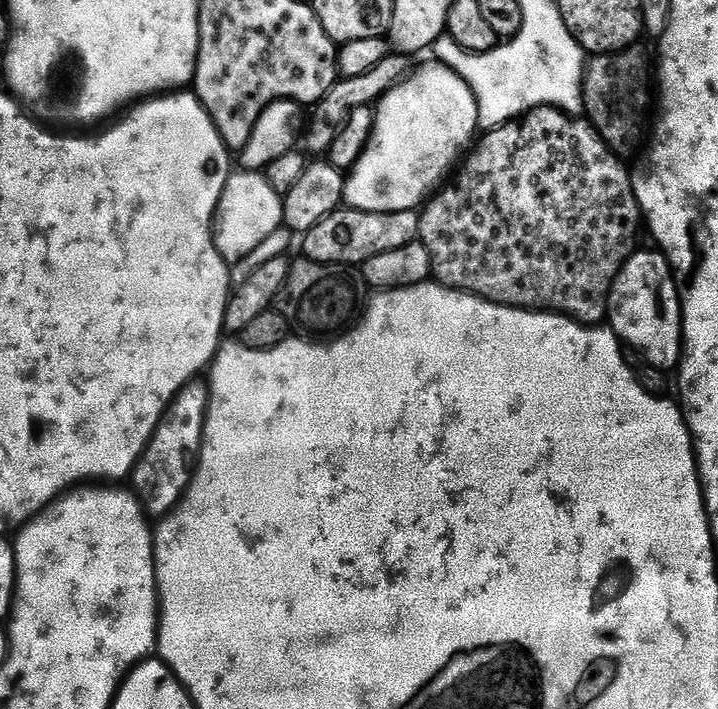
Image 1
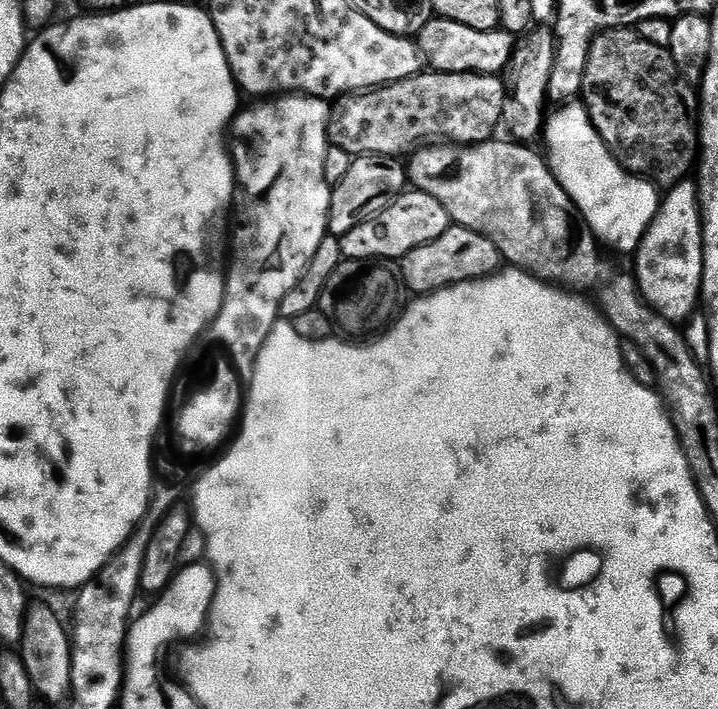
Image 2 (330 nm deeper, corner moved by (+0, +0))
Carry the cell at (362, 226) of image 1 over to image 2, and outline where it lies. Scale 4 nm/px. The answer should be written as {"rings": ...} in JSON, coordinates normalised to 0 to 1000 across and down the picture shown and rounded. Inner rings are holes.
{"rings":[[[582,268],[564,269],[538,296],[528,299],[521,307],[493,319],[493,324],[472,334],[474,358],[485,370],[535,370],[529,367],[561,367],[571,353],[582,353],[582,347],[593,347],[593,341],[604,341],[604,336],[616,336],[627,320],[627,312],[618,293],[602,276]]]}

